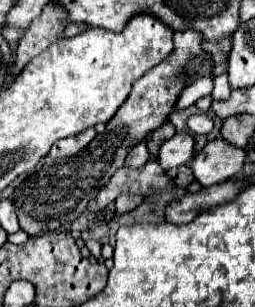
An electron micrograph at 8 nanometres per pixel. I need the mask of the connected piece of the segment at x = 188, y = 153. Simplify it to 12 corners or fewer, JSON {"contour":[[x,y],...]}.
{"contour":[[178,133],[160,147],[164,169],[194,157],[192,133]]}

